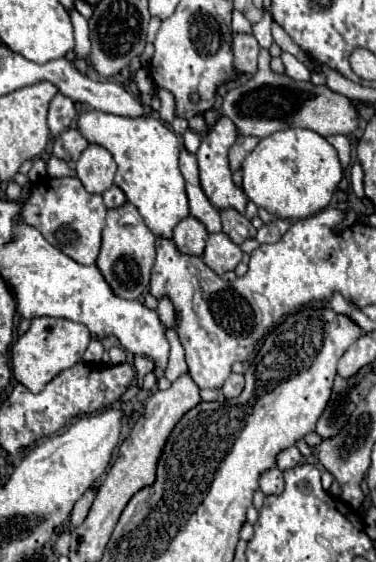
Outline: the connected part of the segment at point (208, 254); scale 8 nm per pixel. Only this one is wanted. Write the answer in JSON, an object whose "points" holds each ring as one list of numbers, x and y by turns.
{"points":[[218,232,218,234,210,234,202,260,212,272,222,276,224,272,234,270,238,266,238,262,242,260,242,250,226,234]]}

